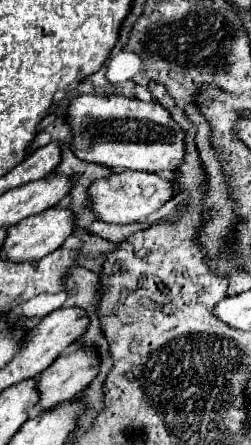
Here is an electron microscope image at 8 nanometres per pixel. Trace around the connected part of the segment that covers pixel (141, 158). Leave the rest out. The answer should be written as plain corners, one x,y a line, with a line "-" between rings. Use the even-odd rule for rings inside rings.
78,96
72,100
68,108
68,122
74,130
72,152
86,162
104,164
108,168
144,170
144,172
176,170
176,166
184,162
186,132
180,128
178,122
172,120
170,112
164,110
164,106
160,106
158,102
140,102
136,98
126,96

